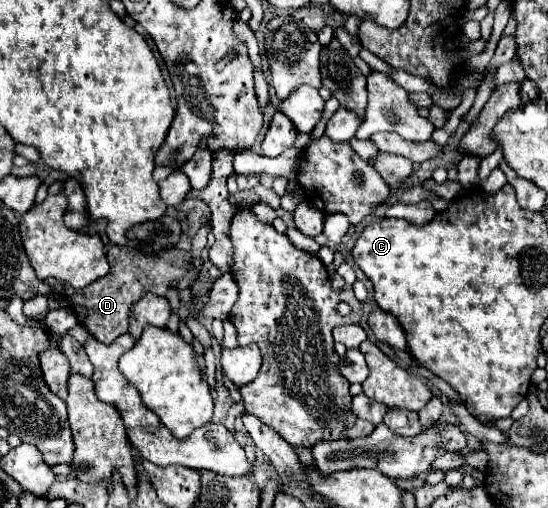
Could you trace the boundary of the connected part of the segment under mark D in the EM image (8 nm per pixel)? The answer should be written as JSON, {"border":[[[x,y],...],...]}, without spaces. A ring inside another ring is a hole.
{"border":[[[111,247],[111,251],[109,251],[111,271],[109,271],[109,275],[91,283],[83,291],[83,295],[87,297],[85,305],[73,305],[75,289],[71,285],[63,285],[63,281],[57,281],[53,277],[45,279],[43,283],[69,301],[67,309],[71,309],[77,315],[79,323],[83,327],[87,327],[95,339],[99,339],[105,345],[111,345],[121,333],[127,331],[131,305],[147,291],[165,295],[167,287],[173,281],[179,281],[191,269],[191,261],[193,261],[193,257],[187,251],[179,251],[179,249],[165,249],[163,253],[157,253],[157,255],[145,255],[141,249],[129,251],[127,247]]]}

